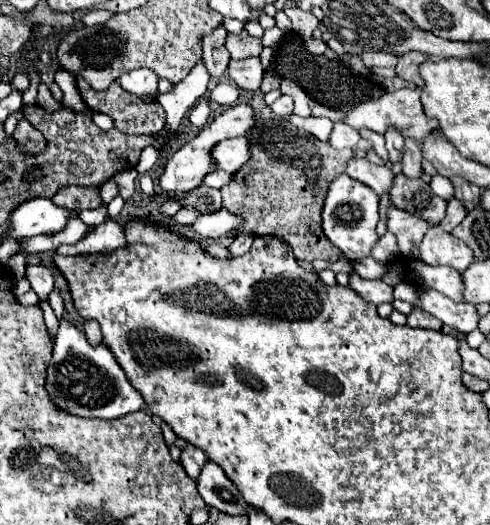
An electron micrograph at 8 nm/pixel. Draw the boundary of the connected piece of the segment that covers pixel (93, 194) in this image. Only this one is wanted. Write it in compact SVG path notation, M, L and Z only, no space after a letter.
M66 187L60 193L56 193L52 201L68 209L96 209L102 205L98 187Z

